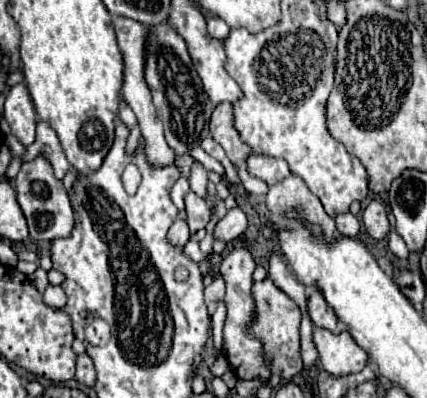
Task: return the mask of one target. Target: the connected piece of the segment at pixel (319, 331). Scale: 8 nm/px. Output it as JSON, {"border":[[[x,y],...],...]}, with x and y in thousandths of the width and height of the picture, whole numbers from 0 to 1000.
{"border":[[[735,824],[731,859],[745,879],[749,930],[763,930],[787,950],[834,940],[857,920],[862,889],[829,859],[815,834],[778,839],[759,824]]]}

